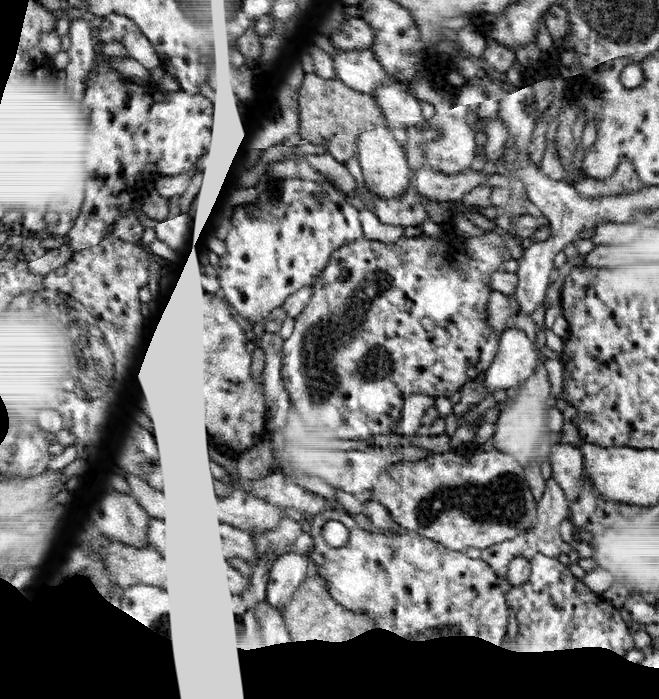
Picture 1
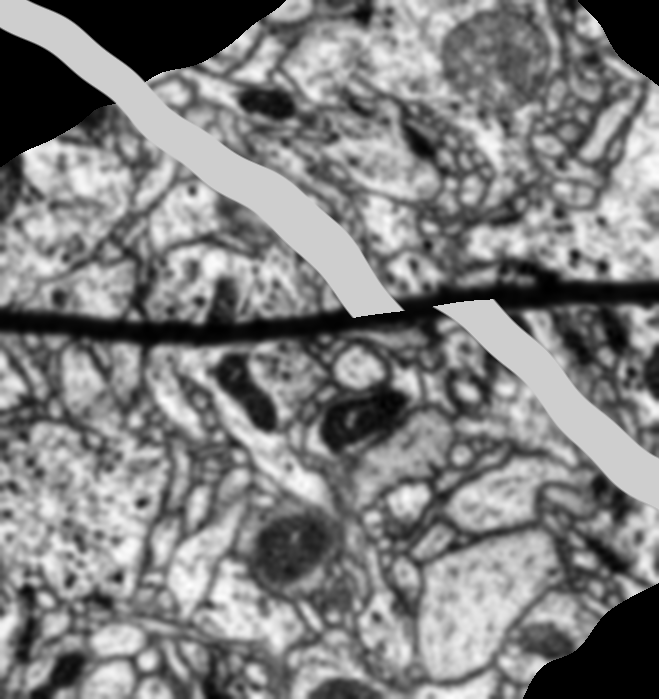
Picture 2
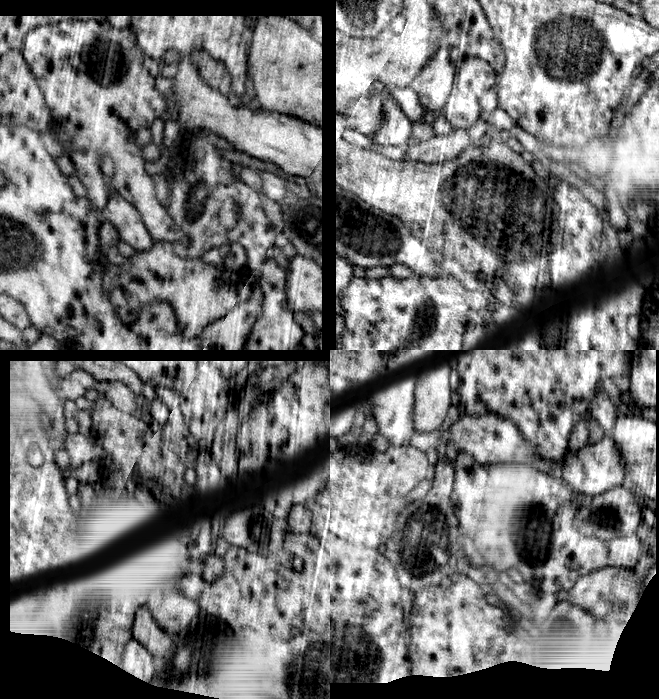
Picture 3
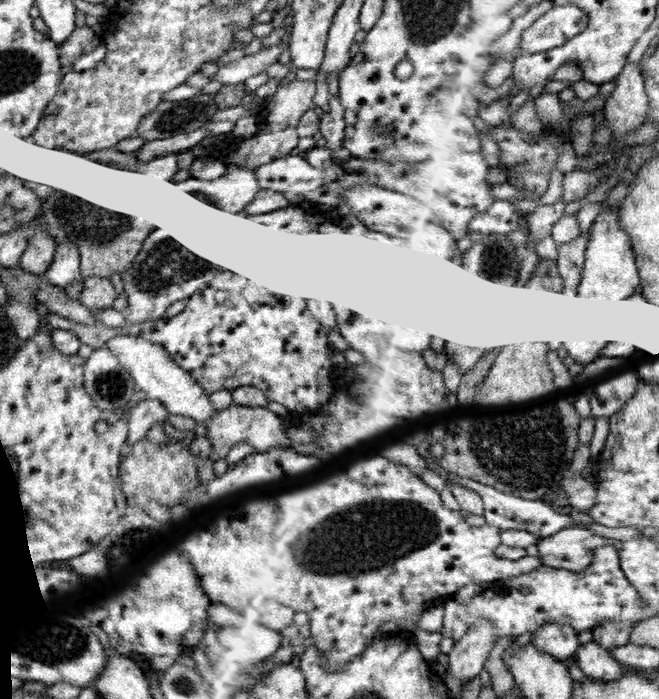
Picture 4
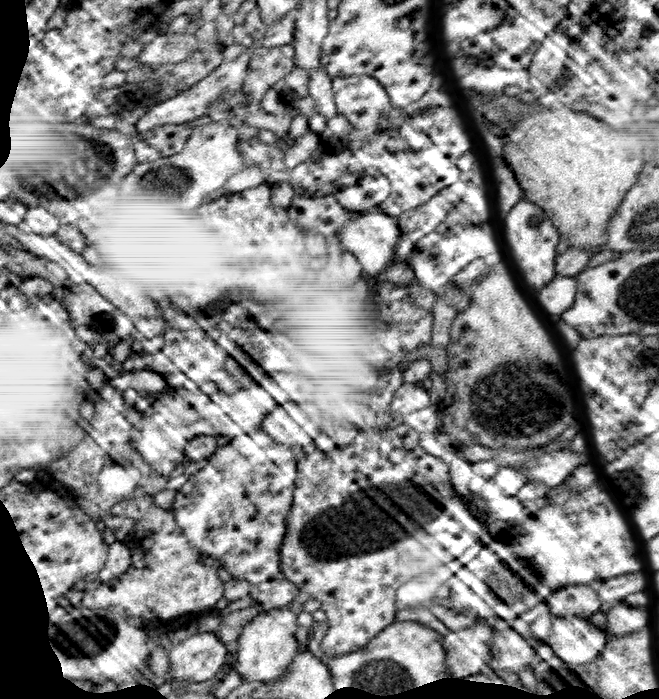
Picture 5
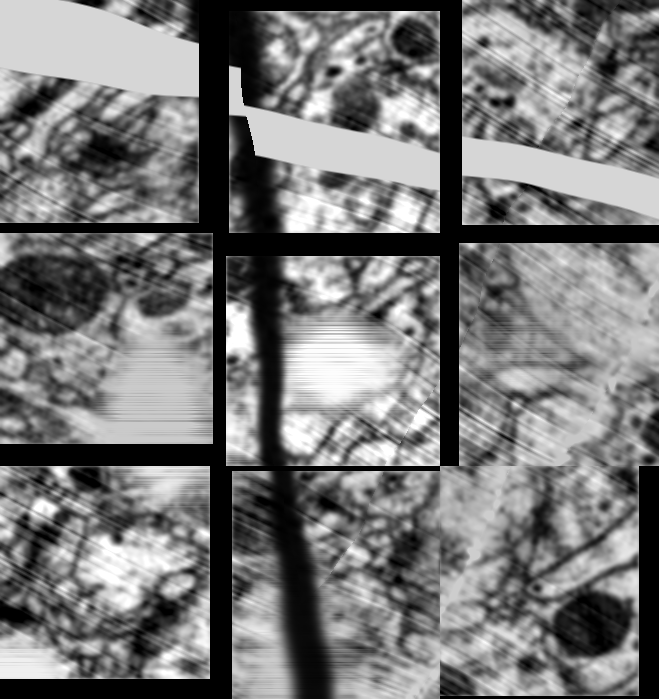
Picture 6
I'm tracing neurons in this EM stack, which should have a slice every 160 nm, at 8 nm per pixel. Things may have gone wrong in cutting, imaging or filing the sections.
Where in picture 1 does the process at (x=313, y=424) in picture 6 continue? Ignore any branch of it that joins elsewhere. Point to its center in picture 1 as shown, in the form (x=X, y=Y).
(x=385, y=165)

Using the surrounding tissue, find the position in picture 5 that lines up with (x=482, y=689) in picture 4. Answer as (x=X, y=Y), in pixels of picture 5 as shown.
(x=503, y=647)

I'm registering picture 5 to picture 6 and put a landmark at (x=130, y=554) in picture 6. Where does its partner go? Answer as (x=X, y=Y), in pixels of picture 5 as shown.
(x=158, y=424)

